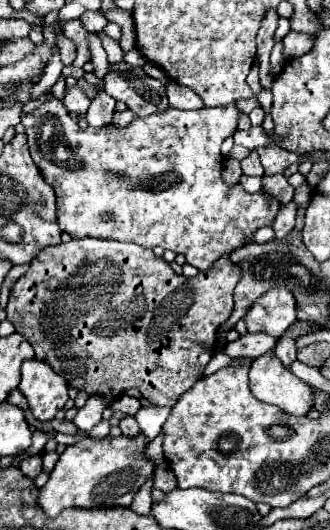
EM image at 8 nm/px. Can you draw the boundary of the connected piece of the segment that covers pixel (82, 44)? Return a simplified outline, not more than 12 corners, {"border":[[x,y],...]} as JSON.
{"border":[[78,20],[64,22],[64,34],[76,42],[72,66],[82,68],[88,58],[88,32]]}

